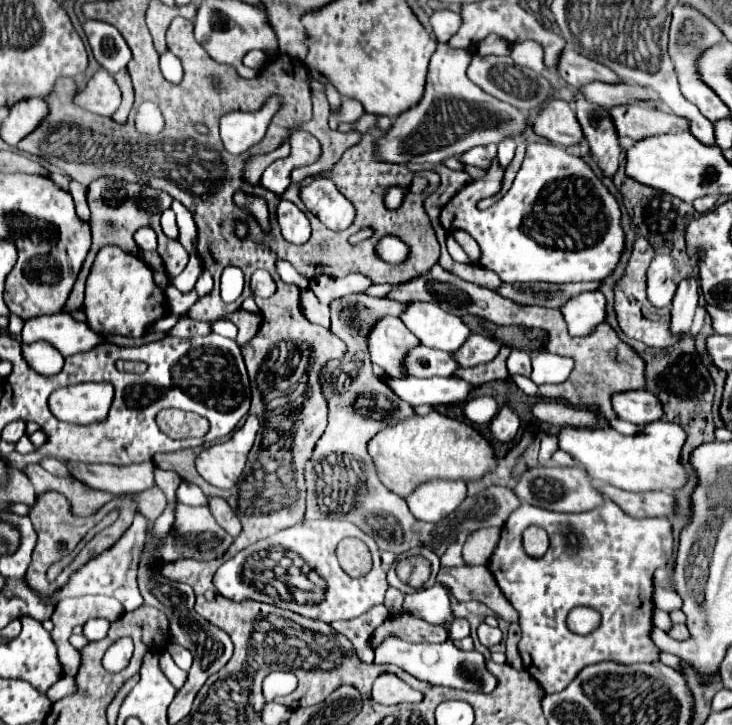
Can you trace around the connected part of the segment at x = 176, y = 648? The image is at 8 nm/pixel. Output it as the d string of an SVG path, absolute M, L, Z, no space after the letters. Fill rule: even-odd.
M170 643L166 649L168 649L168 653L170 653L172 659L174 659L174 663L176 663L180 669L184 669L184 671L190 669L190 665L192 665L192 655L190 655L188 649L184 649L182 645L176 645L176 643Z

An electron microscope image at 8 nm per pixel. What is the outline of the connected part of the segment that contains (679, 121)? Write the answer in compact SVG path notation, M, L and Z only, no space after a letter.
M618 105L610 109L614 127L620 137L630 137L634 141L674 131L676 127L686 129L686 121L672 113L666 113L648 105Z

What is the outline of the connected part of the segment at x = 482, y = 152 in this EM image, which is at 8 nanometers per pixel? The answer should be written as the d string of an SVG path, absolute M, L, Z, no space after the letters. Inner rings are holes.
M484 145L484 147L474 147L470 151L466 151L464 155L460 155L458 159L466 165L476 165L476 167L488 167L488 161L492 161L496 157L496 145Z

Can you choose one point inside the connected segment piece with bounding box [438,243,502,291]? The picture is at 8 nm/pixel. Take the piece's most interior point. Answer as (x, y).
(473, 273)

